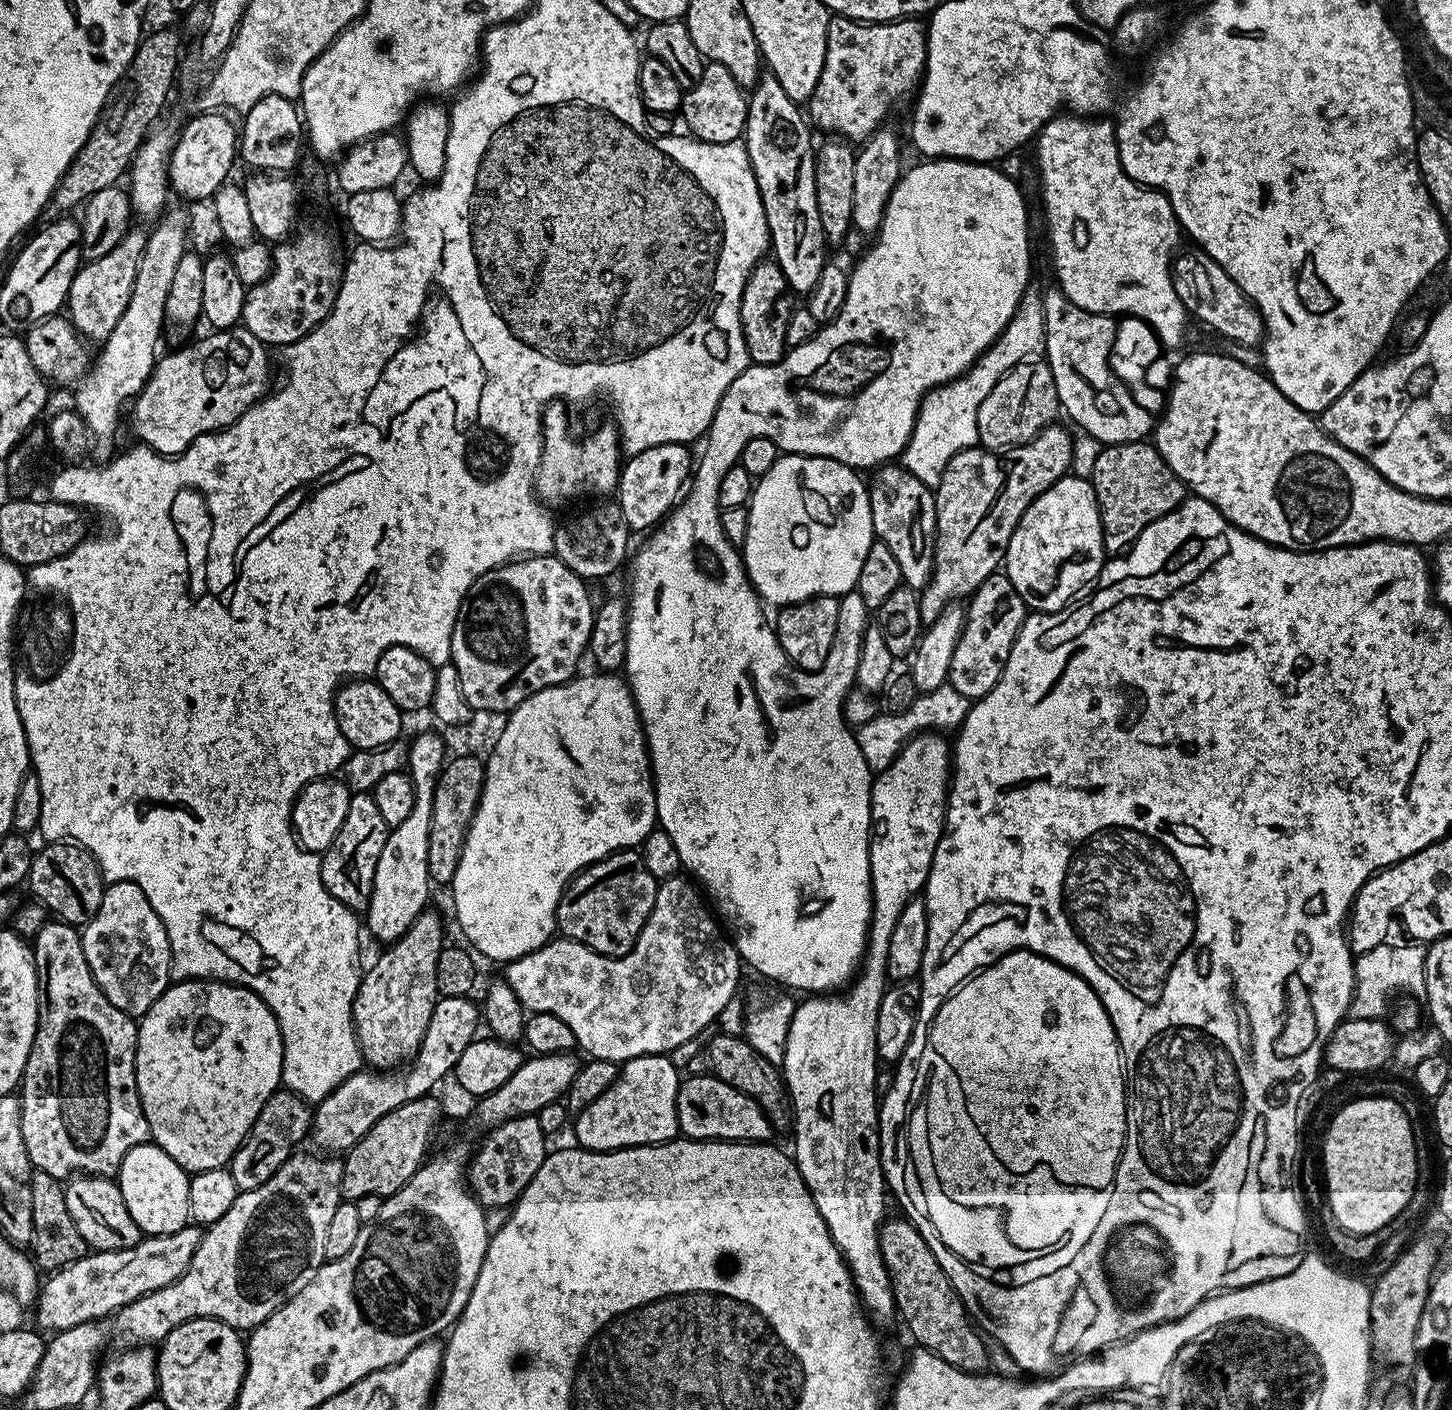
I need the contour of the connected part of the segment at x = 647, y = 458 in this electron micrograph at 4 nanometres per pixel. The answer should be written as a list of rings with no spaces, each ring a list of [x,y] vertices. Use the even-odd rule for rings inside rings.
[[[665,442],[650,446],[623,461],[620,480],[614,493],[614,503],[621,510],[629,533],[647,533],[655,529],[681,499],[682,491],[694,472],[694,456],[692,460],[692,452],[688,448],[691,447],[684,442]]]

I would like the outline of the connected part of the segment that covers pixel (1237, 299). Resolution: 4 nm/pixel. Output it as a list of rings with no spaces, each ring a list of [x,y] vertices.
[[[1192,246],[1189,252],[1184,252],[1172,261],[1172,281],[1174,282],[1174,294],[1182,302],[1185,313],[1189,317],[1197,316],[1202,323],[1213,328],[1231,345],[1255,348],[1264,339],[1264,319],[1254,307],[1248,295],[1222,270],[1210,254],[1206,254],[1199,246]]]

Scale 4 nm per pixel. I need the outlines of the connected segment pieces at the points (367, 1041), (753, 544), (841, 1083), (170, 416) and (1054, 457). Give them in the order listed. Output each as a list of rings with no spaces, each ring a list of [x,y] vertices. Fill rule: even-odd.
[[[426,910],[361,975],[352,1007],[352,1025],[360,1043],[363,1063],[372,1070],[396,1070],[407,1065],[426,1038],[430,1014],[438,999],[438,954],[446,947],[444,924],[433,910]]]
[[[784,454],[766,475],[755,481],[746,505],[748,525],[742,559],[748,580],[765,605],[787,606],[812,596],[840,598],[855,589],[862,562],[866,562],[866,554],[874,543],[868,489],[865,481],[856,480],[856,476],[853,469],[825,456]]]
[[[917,734],[913,736],[904,745],[901,752],[896,755],[894,762],[890,762],[890,766],[886,770],[882,770],[872,781],[872,835],[868,841],[868,857],[870,858],[870,874],[872,875],[872,921],[868,923],[868,943],[864,949],[864,959],[854,981],[847,987],[847,990],[841,991],[839,994],[812,994],[795,1005],[793,1018],[789,1024],[789,1034],[786,1038],[784,1061],[782,1063],[782,1075],[785,1084],[788,1086],[788,1098],[792,1106],[794,1129],[796,1128],[796,1152],[794,1151],[796,1169],[802,1174],[802,1178],[814,1198],[814,1206],[818,1206],[818,1214],[822,1214],[830,1238],[838,1246],[840,1253],[844,1255],[844,1261],[847,1262],[848,1269],[852,1272],[852,1278],[856,1282],[856,1293],[866,1309],[867,1315],[873,1321],[888,1320],[896,1312],[890,1278],[880,1253],[880,1226],[886,1216],[886,1213],[884,1213],[886,1181],[884,1167],[880,1161],[880,1117],[878,1115],[878,1093],[876,1091],[876,1077],[878,1075],[878,1068],[876,1068],[876,1064],[878,1065],[876,1027],[878,1026],[878,1010],[882,1006],[882,998],[890,984],[886,962],[890,954],[890,937],[894,935],[894,925],[898,922],[899,916],[902,915],[902,910],[906,910],[908,903],[917,899],[925,891],[930,866],[934,858],[934,850],[938,846],[940,837],[944,835],[944,816],[948,813],[948,790],[950,787],[950,773],[954,767],[954,756],[950,751],[949,741],[947,744],[940,736],[943,735]]]
[[[237,326],[209,331],[204,341],[193,339],[172,350],[169,356],[161,355],[148,376],[144,389],[131,401],[132,432],[141,445],[150,447],[161,456],[177,457],[206,432],[219,432],[242,418],[258,401],[263,400],[268,388],[269,349],[246,327]]]
[[[1053,422],[1037,434],[1033,440],[1009,448],[1003,454],[989,450],[983,446],[967,448],[944,467],[940,482],[934,489],[936,497],[936,553],[934,554],[934,570],[930,582],[920,592],[920,610],[925,625],[933,624],[949,604],[957,603],[961,598],[971,597],[990,574],[994,574],[1003,565],[1004,555],[1010,546],[1010,538],[1030,502],[1038,498],[1054,482],[1058,482],[1072,466],[1073,433],[1059,428],[1059,423]]]

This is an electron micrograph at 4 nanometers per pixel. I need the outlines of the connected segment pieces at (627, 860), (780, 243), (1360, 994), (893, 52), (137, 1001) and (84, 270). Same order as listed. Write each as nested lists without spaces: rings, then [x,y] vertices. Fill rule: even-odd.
[[[639,851],[611,852],[605,860],[576,873],[556,907],[556,927],[561,937],[582,942],[603,956],[631,952],[654,910],[658,882],[646,870]]]
[[[770,74],[761,75],[760,81],[756,83],[755,88],[751,89],[750,100],[742,139],[748,151],[750,166],[756,175],[762,206],[766,214],[770,252],[776,265],[782,270],[789,289],[793,293],[807,294],[814,290],[826,263],[826,257],[824,257],[826,237],[822,230],[822,218],[818,218],[818,198],[814,190],[816,148],[814,143],[812,144],[813,129],[799,103],[783,102],[784,104],[780,104],[780,100],[782,101],[780,83],[778,78]]]
[[[1385,942],[1355,957],[1356,981],[1352,987],[1352,1000],[1348,1003],[1348,1016],[1353,1020],[1378,1020],[1385,1014],[1380,1003],[1395,992],[1413,992],[1417,998],[1424,995],[1425,945],[1420,942],[1391,944]]]
[[[833,15],[828,21],[826,58],[818,86],[806,101],[806,112],[817,129],[849,142],[871,138],[899,100],[919,89],[928,62],[928,33],[916,18],[861,22]],[[912,92],[912,93],[911,93]],[[812,115],[812,116],[811,116]],[[816,124],[817,125],[816,125]]]
[[[117,880],[105,887],[102,906],[92,921],[83,925],[80,941],[94,982],[113,1006],[130,1017],[144,1016],[172,980],[172,947],[166,926],[154,914],[143,890],[129,880]]]
[[[133,227],[110,250],[110,254],[102,254],[102,258],[87,261],[72,280],[66,301],[66,312],[70,324],[88,340],[103,342],[118,326],[118,318],[122,318],[122,310],[126,310],[126,302],[130,302],[130,294],[134,290],[134,278],[138,274],[138,262],[142,262],[142,254],[146,250],[148,232]],[[69,312],[69,313],[68,313]],[[72,315],[72,316],[71,316]]]

